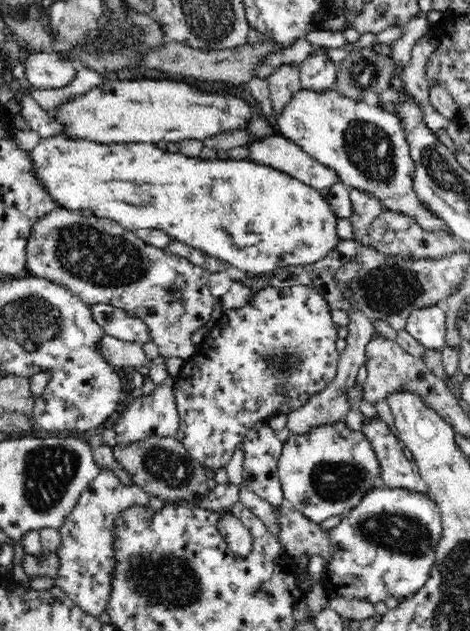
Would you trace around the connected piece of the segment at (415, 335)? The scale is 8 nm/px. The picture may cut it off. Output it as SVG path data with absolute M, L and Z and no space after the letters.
M442 306L413 309L406 319L405 331L424 348L445 348L445 309Z

